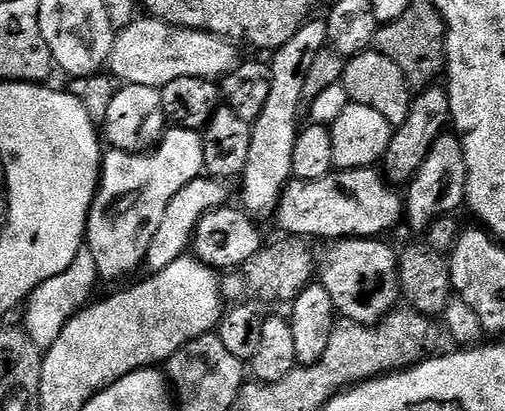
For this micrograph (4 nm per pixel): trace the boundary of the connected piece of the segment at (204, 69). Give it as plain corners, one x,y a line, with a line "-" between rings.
138,17
115,34
108,71
123,84
148,85
159,89
168,85
168,81
176,81
176,77
218,81
238,66
240,56
237,50
239,48
231,40
221,39
207,31
173,27
159,19

